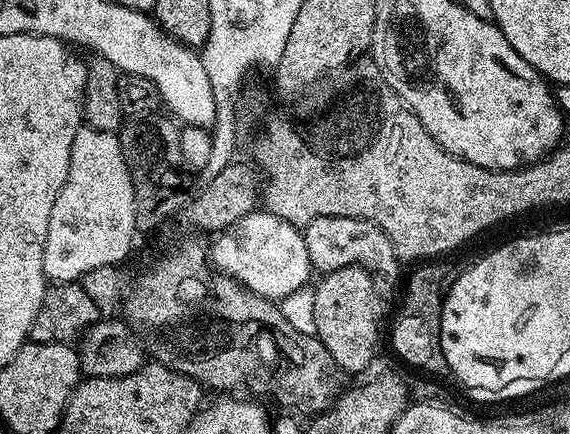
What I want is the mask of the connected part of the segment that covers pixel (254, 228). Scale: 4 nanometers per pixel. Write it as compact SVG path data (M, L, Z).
M257 211L242 215L230 227L215 234L216 242L210 245L210 261L221 274L239 281L254 295L279 303L284 297L309 284L308 276L314 273L310 255L306 251L303 232L297 226L278 219L278 215Z

